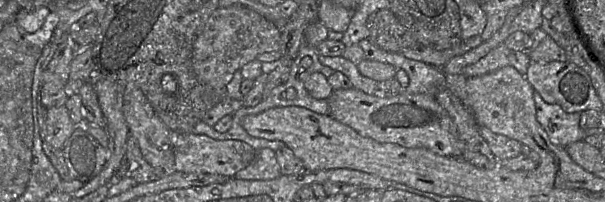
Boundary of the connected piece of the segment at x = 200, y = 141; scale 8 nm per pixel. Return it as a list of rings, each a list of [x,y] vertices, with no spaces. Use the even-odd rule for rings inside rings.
[[[173,133],[172,150],[177,172],[220,174],[233,178],[255,158],[257,150],[240,140],[215,140],[206,135]]]

